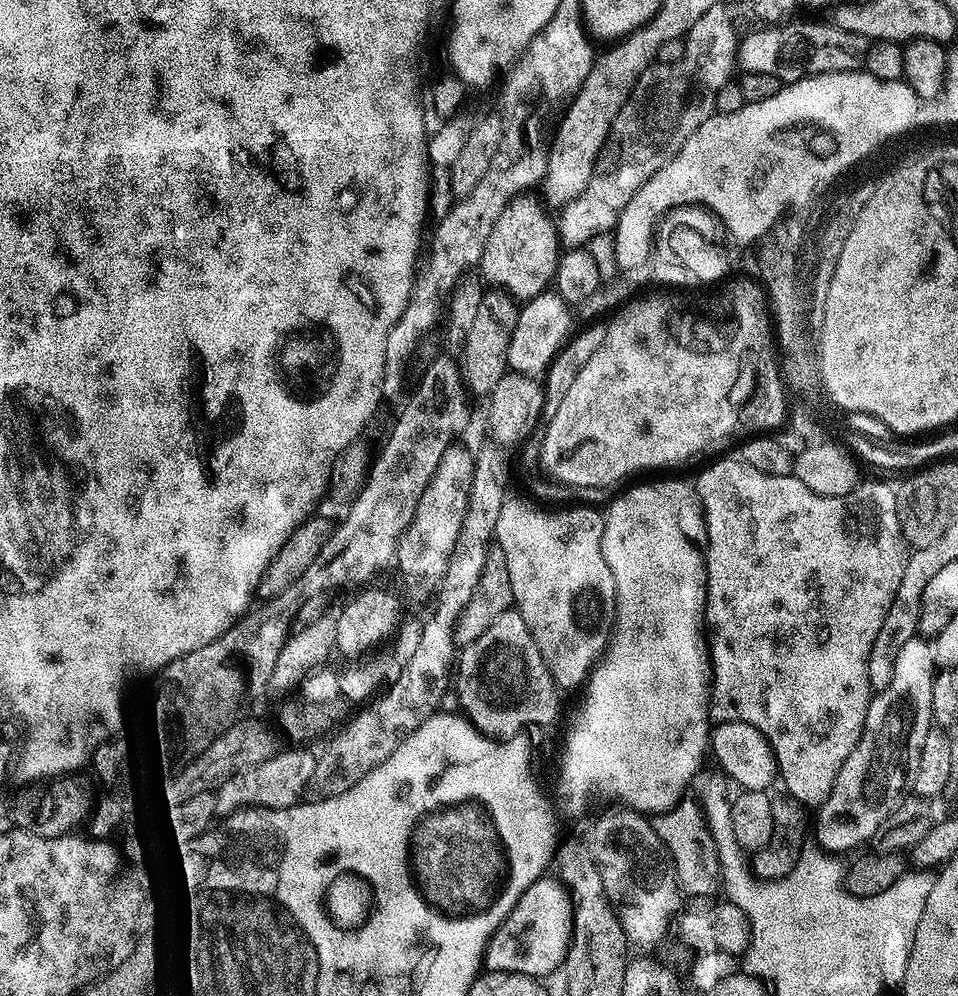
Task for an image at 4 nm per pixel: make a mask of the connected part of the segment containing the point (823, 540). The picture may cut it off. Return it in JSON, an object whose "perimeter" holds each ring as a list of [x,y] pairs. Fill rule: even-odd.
{"perimeter":[[[733,458],[733,460],[720,460],[717,464],[712,464],[709,468],[704,468],[700,472],[700,477],[694,480],[694,487],[697,496],[700,497],[700,505],[704,508],[704,521],[706,522],[706,534],[708,535],[708,547],[704,553],[706,562],[706,606],[704,607],[704,622],[706,625],[706,639],[708,642],[708,651],[712,661],[712,694],[710,697],[710,716],[716,722],[746,722],[754,726],[754,730],[762,730],[762,734],[770,742],[772,753],[776,755],[776,766],[778,769],[778,780],[791,799],[805,806],[819,806],[826,802],[830,790],[834,786],[834,778],[838,778],[838,770],[842,770],[842,762],[850,758],[850,750],[858,746],[858,738],[864,729],[868,707],[874,695],[874,689],[870,682],[870,650],[874,650],[874,638],[878,638],[878,630],[882,630],[882,621],[886,619],[886,610],[890,610],[890,602],[894,602],[894,594],[898,594],[898,585],[902,582],[902,570],[906,570],[906,562],[910,555],[909,545],[904,542],[904,535],[900,529],[900,519],[898,518],[898,508],[896,506],[896,488],[888,484],[867,484],[861,482],[857,484],[850,494],[841,496],[823,496],[814,494],[810,486],[806,486],[794,474],[791,476],[775,476],[774,474],[762,474],[762,470],[754,470],[742,459]]]}

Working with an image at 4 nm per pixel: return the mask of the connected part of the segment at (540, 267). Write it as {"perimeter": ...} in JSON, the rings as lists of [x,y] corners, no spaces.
{"perimeter":[[[534,194],[513,197],[498,214],[498,222],[494,222],[490,238],[486,238],[486,246],[478,263],[487,283],[494,283],[491,285],[499,286],[518,300],[537,296],[549,287],[555,279],[557,262],[562,255],[557,221],[548,217],[549,209],[542,203],[539,195],[530,195]]]}

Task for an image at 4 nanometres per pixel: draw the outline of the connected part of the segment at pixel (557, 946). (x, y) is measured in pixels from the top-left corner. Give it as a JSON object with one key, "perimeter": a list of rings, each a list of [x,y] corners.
{"perimeter":[[[541,878],[518,898],[514,910],[494,930],[484,951],[483,967],[489,972],[513,972],[545,978],[564,963],[572,941],[574,896],[559,879]]]}

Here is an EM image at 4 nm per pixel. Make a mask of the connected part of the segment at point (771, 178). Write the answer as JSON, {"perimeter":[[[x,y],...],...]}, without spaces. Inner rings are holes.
{"perimeter":[[[863,70],[854,72],[831,72],[807,76],[793,84],[784,84],[774,94],[774,98],[766,98],[766,102],[750,102],[744,104],[742,110],[734,110],[734,114],[716,112],[626,202],[626,210],[618,218],[614,235],[611,237],[611,251],[617,258],[620,270],[634,268],[638,264],[649,261],[652,254],[653,235],[658,221],[665,217],[673,208],[684,205],[697,205],[708,209],[712,215],[719,217],[724,224],[727,235],[736,232],[736,236],[756,236],[756,232],[764,232],[768,224],[772,224],[772,216],[788,204],[788,200],[800,200],[800,196],[808,196],[808,188],[820,180],[832,176],[836,168],[844,168],[844,164],[852,164],[856,156],[868,152],[876,140],[884,136],[900,132],[912,119],[911,88],[903,78],[898,80],[883,80],[874,78],[874,74]]]}

